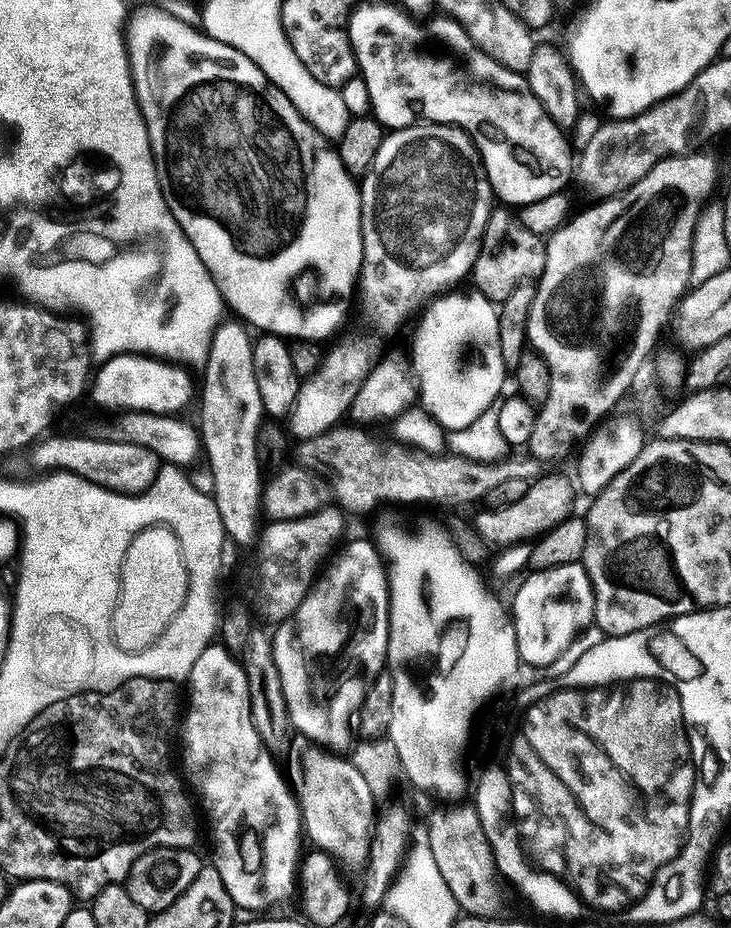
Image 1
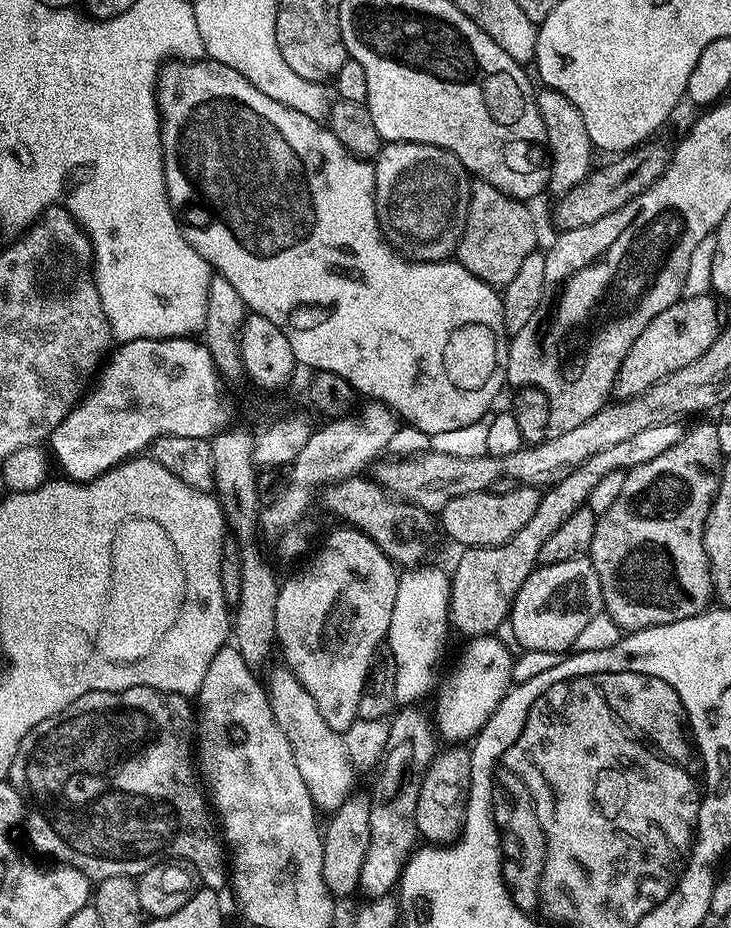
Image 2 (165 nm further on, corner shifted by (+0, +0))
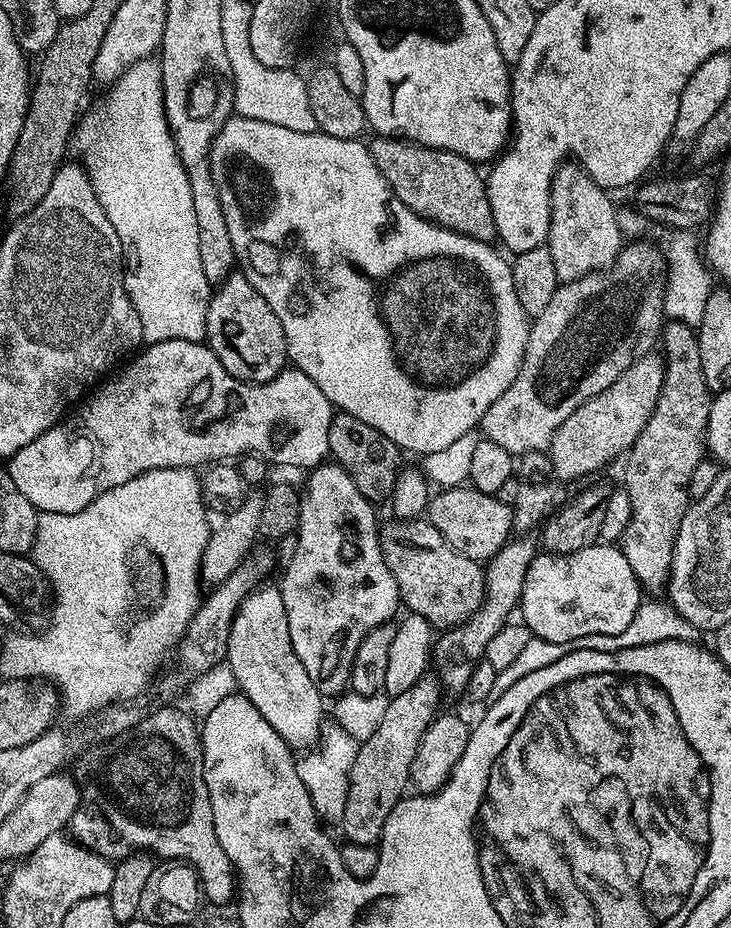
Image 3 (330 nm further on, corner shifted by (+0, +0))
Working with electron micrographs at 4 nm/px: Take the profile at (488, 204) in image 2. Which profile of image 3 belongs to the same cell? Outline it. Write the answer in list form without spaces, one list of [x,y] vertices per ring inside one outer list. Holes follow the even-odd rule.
[[[376,136],[370,151],[378,170],[392,187],[392,195],[424,220],[475,240],[497,239],[485,177],[473,161],[441,148],[427,148],[391,136]]]

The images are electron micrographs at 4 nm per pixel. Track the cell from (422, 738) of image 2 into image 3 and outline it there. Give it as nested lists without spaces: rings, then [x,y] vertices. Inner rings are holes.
[[[512,538],[498,554],[487,561],[484,568],[484,599],[475,614],[458,627],[445,631],[444,636],[434,644],[434,668],[445,689],[463,693],[471,681],[477,664],[485,659],[484,651],[492,644],[492,639],[504,628],[511,612],[517,611],[520,595],[526,582],[526,574],[538,555],[538,544],[532,538]],[[520,539],[520,540],[516,540]],[[537,548],[537,549],[536,549]],[[440,671],[440,672],[439,672]]]

